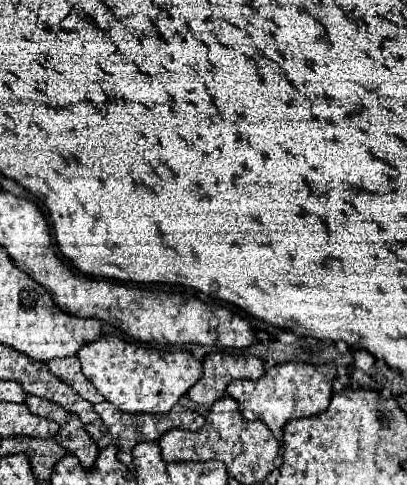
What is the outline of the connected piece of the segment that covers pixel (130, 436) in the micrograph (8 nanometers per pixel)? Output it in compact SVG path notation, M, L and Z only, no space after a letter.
M103 402L103 404L95 406L95 414L97 414L97 420L89 422L87 434L97 442L99 448L113 444L121 452L131 452L133 446L143 440L157 440L163 432L167 432L171 428L189 428L192 432L196 432L203 427L203 422L205 422L205 418L201 414L185 410L179 404L167 414L127 414L127 412L121 412L117 406Z

